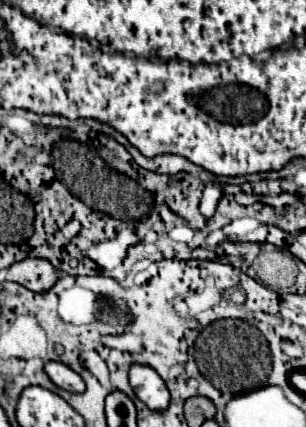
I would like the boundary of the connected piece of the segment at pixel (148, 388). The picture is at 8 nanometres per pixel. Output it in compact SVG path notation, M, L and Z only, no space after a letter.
M134 363L130 367L130 385L138 399L142 399L150 409L166 409L170 401L170 393L162 377L150 365Z

